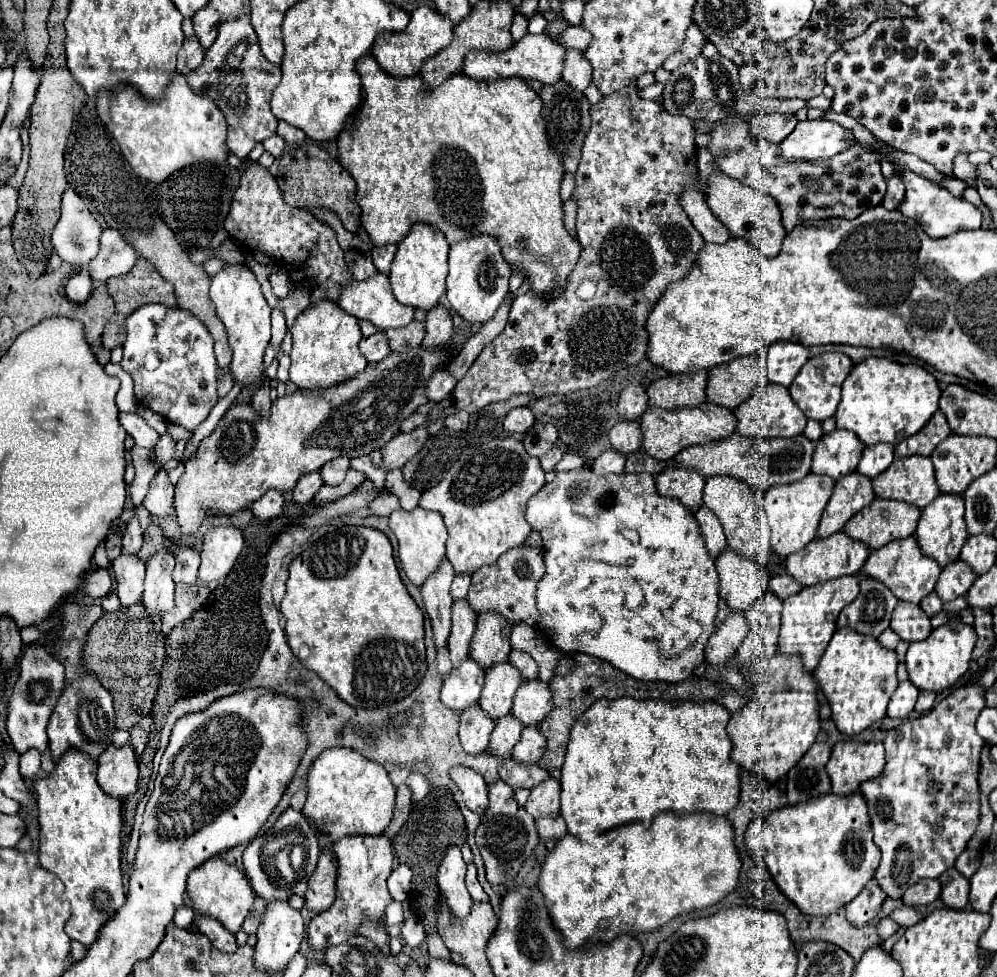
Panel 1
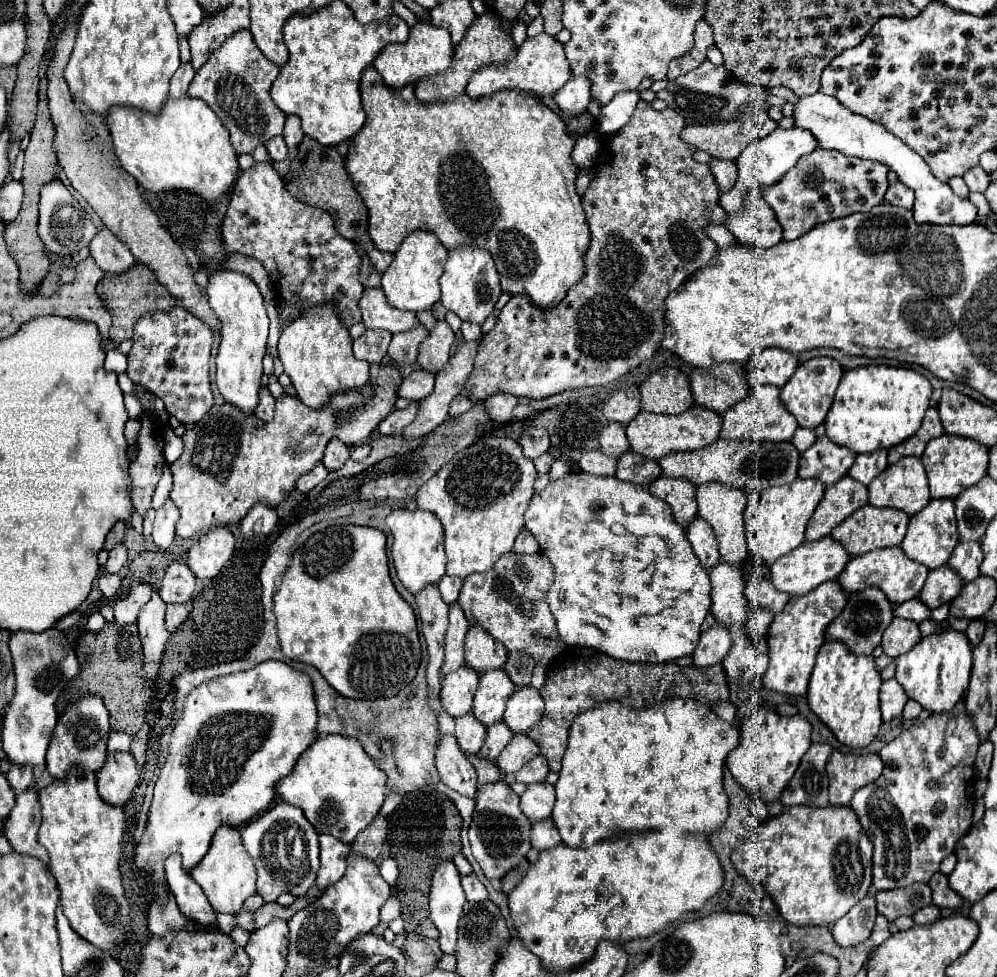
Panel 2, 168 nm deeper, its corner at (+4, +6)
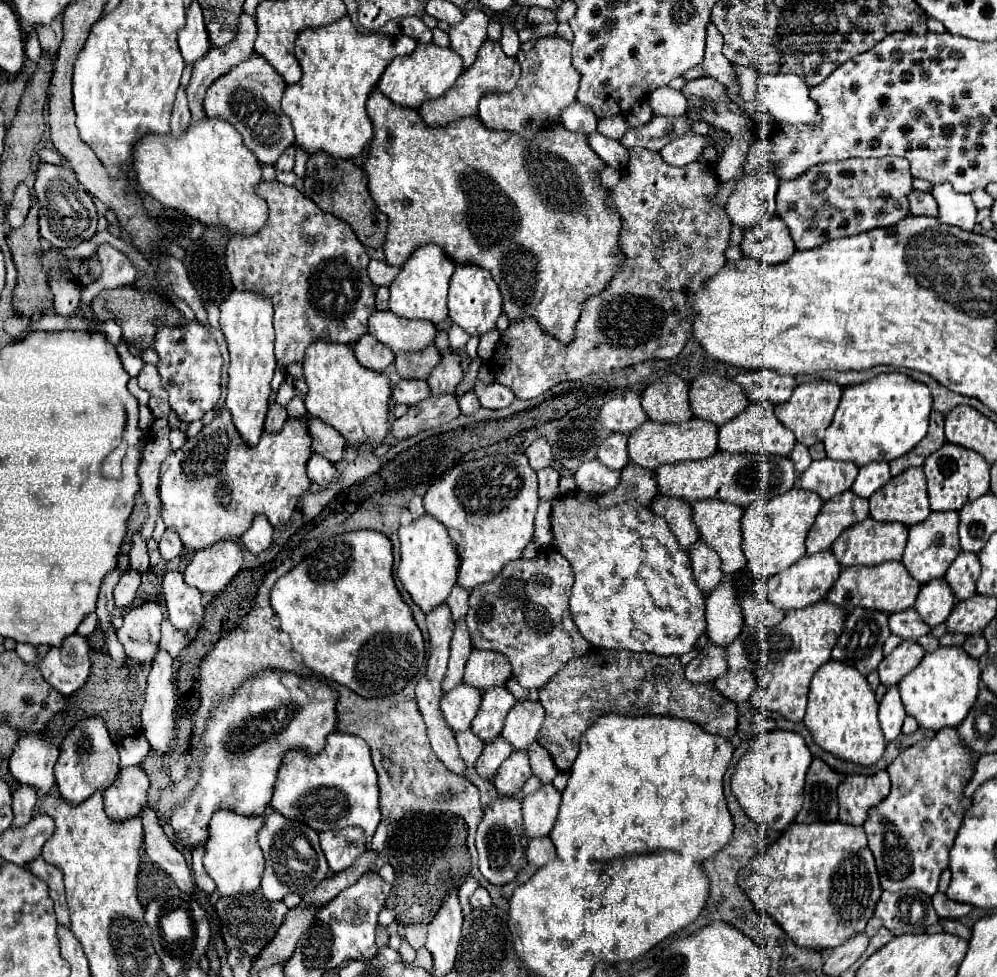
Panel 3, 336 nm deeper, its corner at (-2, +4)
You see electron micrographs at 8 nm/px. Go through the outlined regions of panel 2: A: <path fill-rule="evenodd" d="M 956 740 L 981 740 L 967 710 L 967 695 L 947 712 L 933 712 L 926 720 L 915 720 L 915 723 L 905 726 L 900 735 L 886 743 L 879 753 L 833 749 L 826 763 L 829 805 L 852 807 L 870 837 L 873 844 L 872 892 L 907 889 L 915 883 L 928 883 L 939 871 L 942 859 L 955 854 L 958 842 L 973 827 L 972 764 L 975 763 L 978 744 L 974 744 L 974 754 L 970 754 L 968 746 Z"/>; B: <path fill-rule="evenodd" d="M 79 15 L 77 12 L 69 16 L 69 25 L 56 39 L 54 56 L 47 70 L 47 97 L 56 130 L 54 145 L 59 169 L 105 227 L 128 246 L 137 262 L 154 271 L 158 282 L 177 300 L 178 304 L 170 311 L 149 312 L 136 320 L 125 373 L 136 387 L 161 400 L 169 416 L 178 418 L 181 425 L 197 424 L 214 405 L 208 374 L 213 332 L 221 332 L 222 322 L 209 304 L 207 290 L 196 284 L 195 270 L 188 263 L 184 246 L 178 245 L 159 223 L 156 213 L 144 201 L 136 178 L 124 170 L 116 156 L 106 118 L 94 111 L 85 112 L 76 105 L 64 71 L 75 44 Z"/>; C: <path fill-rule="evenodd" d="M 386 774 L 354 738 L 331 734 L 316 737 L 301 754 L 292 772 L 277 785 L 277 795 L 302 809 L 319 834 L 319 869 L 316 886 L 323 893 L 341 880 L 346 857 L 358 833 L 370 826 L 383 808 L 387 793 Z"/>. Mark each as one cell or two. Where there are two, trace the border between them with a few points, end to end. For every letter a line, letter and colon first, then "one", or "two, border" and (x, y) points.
A: two, border (879, 752), (883, 764), (881, 774), (852, 794), (851, 806)
B: two, border (178, 304), (199, 317), (212, 332)
C: two, border (319, 835), (329, 834), (351, 846)

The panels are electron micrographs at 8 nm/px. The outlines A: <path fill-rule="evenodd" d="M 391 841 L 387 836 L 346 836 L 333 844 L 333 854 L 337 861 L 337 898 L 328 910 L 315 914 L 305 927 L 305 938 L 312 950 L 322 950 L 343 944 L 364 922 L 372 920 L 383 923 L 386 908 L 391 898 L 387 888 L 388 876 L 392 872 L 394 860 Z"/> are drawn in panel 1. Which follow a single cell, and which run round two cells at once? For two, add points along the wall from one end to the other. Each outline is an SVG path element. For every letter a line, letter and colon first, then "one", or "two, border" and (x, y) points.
A: one

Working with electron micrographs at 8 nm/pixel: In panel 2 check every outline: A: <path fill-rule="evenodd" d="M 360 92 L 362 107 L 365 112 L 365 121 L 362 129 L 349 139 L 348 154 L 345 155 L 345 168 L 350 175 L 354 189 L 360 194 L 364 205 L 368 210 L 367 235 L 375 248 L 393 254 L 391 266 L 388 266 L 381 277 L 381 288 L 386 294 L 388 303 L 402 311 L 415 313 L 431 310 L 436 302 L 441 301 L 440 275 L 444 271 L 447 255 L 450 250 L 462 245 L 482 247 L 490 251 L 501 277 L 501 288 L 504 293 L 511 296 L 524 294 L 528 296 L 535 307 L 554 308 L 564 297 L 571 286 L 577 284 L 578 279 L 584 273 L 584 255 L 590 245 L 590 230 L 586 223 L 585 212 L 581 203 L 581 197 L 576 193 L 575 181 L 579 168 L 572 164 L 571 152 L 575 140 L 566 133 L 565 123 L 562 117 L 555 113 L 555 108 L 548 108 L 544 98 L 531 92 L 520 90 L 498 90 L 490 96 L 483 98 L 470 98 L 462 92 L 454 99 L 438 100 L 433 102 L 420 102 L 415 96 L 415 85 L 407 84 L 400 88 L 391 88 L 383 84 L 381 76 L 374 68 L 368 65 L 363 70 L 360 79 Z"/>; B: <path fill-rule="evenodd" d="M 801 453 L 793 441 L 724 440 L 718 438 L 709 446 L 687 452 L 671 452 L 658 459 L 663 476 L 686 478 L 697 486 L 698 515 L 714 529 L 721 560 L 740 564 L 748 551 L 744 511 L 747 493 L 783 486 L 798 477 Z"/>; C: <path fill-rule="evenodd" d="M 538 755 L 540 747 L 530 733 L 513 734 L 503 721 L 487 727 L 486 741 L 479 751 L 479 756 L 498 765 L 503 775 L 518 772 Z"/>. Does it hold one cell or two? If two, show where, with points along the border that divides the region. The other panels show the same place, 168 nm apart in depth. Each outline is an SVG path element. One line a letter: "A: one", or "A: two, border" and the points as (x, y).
A: two, border (448, 251), (431, 231), (418, 228), (411, 231), (400, 242), (393, 255)
B: two, border (697, 487), (705, 481), (722, 481), (746, 493)
C: two, border (514, 734), (499, 752), (494, 762)

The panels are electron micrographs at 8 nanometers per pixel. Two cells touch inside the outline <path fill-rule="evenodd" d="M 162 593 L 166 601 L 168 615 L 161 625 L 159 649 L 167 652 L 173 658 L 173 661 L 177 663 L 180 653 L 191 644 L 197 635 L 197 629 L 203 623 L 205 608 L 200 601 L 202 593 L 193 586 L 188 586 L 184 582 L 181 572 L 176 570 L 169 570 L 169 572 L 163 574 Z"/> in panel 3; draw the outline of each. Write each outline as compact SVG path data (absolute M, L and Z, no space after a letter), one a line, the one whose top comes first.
M169 570L163 574L162 593L166 601L166 618L182 632L199 628L203 623L205 608L200 601L202 593L188 586L180 571Z
M167 618L164 619L161 625L159 649L167 652L167 654L173 658L173 661L177 663L179 661L180 653L182 653L196 637L197 629L197 627L192 627L191 631L182 632L181 630L174 628L174 625L170 623L170 620Z

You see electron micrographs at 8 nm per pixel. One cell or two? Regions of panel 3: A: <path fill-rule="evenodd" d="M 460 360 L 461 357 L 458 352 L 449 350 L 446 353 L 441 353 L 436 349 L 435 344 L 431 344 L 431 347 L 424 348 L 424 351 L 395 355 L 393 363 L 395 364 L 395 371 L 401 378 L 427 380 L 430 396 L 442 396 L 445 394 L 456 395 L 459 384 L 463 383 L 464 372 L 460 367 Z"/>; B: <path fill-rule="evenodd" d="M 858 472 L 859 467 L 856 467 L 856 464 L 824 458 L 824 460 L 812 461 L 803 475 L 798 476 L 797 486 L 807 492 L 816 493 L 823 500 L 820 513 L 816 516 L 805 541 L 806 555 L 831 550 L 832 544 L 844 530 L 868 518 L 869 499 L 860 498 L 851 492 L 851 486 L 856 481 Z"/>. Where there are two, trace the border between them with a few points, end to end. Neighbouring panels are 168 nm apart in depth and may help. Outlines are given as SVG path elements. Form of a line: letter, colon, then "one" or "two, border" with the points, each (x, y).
A: two, border (441, 353), (438, 363), (432, 369), (427, 380)
B: two, border (850, 491), (846, 490), (836, 494), (823, 502)

